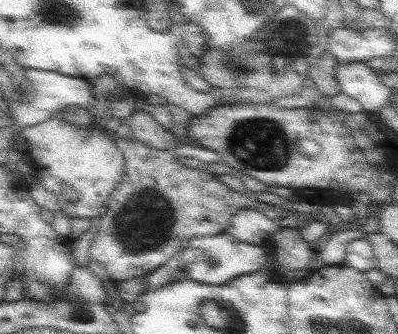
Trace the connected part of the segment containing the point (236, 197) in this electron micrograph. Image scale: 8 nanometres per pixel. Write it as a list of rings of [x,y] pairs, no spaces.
[[[110,117],[105,125],[117,147],[125,158],[124,179],[119,182],[117,189],[108,201],[106,211],[99,216],[97,223],[98,234],[92,239],[90,258],[98,261],[107,270],[111,280],[127,281],[136,277],[148,277],[161,265],[165,265],[175,253],[184,252],[185,245],[194,237],[214,236],[226,231],[233,215],[243,208],[257,208],[276,220],[275,203],[257,202],[256,197],[229,188],[223,181],[205,169],[189,168],[179,162],[175,150],[153,149],[150,145],[133,138],[119,138],[116,134],[121,121]]]

